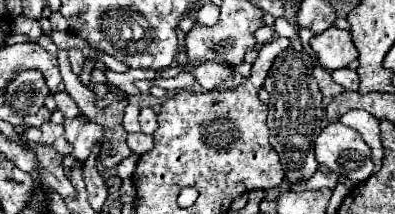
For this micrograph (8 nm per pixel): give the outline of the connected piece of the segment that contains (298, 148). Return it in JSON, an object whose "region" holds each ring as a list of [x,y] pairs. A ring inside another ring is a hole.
{"region":[[[278,18],[274,24],[274,30],[278,32],[278,36],[286,36],[290,38],[290,48],[294,52],[300,52],[304,56],[302,64],[304,68],[296,70],[296,76],[302,82],[264,82],[264,90],[270,94],[270,104],[268,104],[268,128],[270,128],[270,142],[272,148],[276,148],[280,160],[282,160],[282,168],[286,174],[286,182],[288,184],[298,184],[300,180],[308,182],[308,178],[318,170],[318,162],[314,158],[314,140],[316,136],[322,132],[322,92],[318,88],[316,78],[312,76],[314,70],[314,58],[310,54],[306,54],[302,50],[300,38],[296,34],[296,30],[286,22],[286,18]]]}

